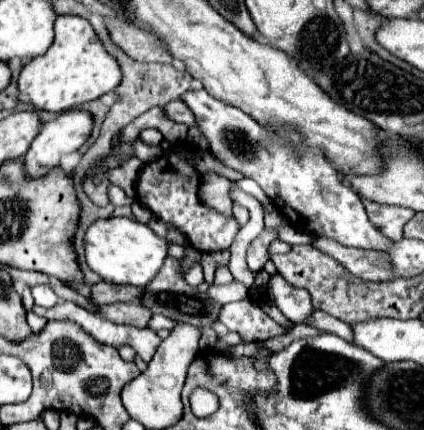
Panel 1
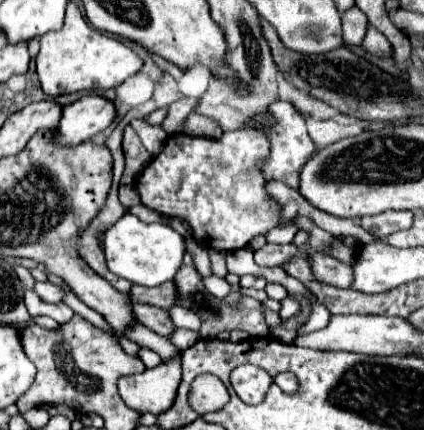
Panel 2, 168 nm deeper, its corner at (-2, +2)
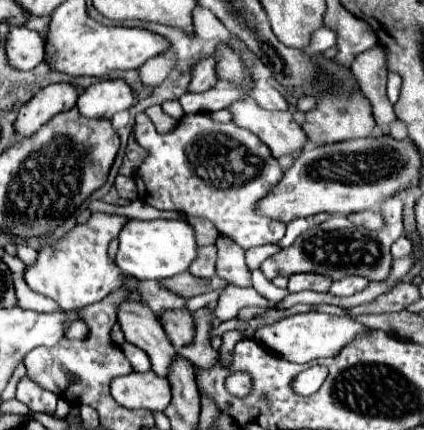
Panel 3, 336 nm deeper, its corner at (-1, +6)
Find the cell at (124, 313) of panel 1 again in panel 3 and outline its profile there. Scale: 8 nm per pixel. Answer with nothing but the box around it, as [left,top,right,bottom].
[159,310,193,350]

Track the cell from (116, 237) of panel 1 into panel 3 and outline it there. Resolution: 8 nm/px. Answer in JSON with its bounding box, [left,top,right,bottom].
[115,220,197,280]

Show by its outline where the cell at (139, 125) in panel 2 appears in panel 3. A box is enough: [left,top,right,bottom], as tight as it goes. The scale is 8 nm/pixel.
[145,106,175,134]

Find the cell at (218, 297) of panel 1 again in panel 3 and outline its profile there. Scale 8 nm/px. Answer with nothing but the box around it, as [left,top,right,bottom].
[259,196,403,280]

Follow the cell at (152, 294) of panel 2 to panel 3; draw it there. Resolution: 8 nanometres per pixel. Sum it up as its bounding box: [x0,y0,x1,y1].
[161,272,227,298]

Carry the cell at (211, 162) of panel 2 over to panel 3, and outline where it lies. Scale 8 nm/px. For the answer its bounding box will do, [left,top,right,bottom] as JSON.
[135,112,285,250]

